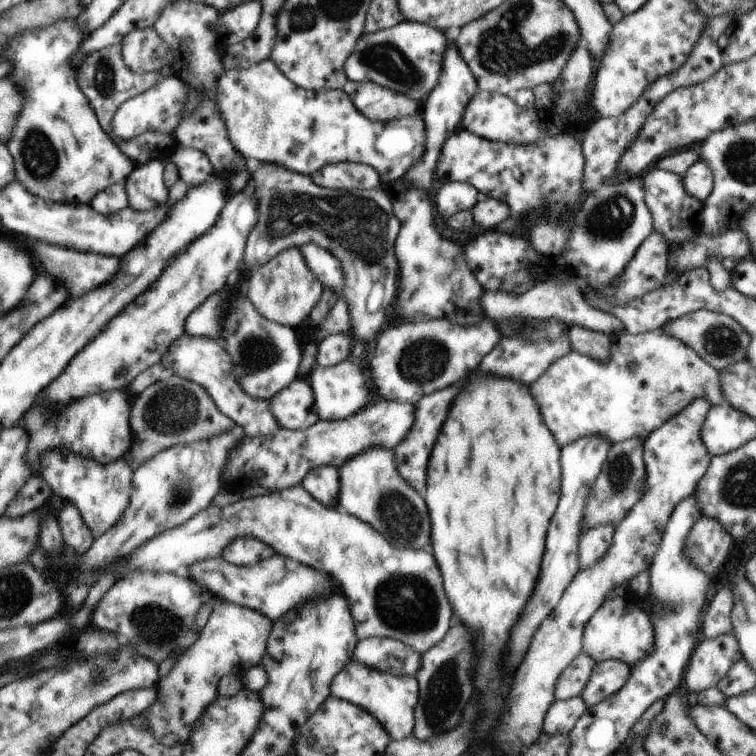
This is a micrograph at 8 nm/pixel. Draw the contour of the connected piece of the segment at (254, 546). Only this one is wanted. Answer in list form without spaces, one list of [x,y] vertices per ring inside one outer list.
[[[247,535],[230,540],[224,546],[221,556],[234,566],[251,566],[274,554],[274,550],[267,543]]]

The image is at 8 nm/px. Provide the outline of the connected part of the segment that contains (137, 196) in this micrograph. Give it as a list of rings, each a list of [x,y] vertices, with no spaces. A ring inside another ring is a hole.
[[[157,159],[135,166],[124,183],[128,209],[152,210],[168,202],[169,189],[163,178],[165,164],[165,160]]]

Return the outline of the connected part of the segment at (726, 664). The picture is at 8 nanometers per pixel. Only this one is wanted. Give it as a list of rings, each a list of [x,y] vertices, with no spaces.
[[[733,633],[714,639],[701,638],[684,676],[690,695],[717,687],[728,670],[741,659],[743,656]]]

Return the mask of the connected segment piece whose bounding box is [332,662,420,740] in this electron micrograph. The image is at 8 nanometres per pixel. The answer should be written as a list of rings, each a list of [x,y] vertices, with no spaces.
[[[348,662],[346,668],[334,678],[332,694],[342,700],[354,702],[356,706],[362,706],[364,710],[370,710],[369,714],[385,727],[392,740],[402,740],[412,734],[414,710],[420,701],[419,683],[414,675],[390,674],[370,666],[366,668],[358,662]]]

